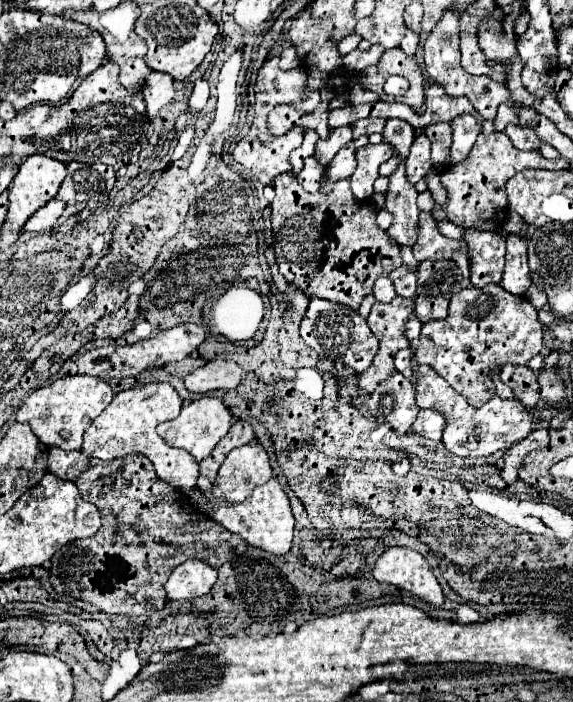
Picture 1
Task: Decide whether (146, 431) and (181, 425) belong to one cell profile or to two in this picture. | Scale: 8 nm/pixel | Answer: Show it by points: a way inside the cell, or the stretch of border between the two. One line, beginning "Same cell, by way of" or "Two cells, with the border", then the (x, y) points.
Two cells, with the border (184, 403), (179, 416), (176, 416), (173, 420), (158, 424), (157, 433), (166, 444), (189, 452), (199, 463)

